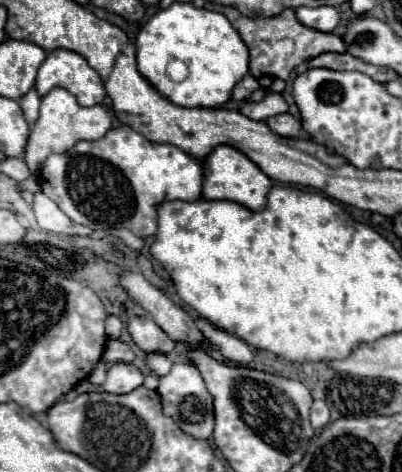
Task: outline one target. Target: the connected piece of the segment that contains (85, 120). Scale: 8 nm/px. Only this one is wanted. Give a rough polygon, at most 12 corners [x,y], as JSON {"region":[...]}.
{"region":[[65,88],[41,98],[25,162],[39,176],[49,154],[111,130],[103,106],[83,108]]}

